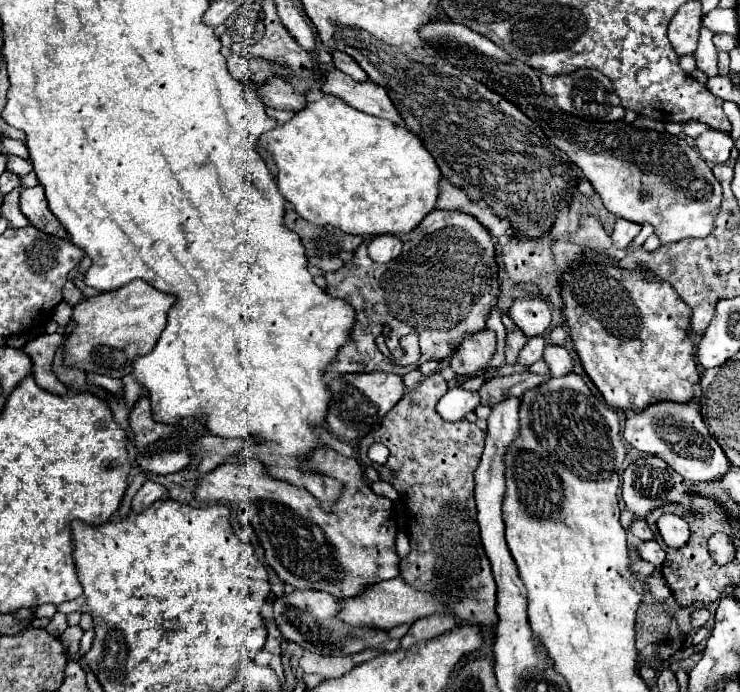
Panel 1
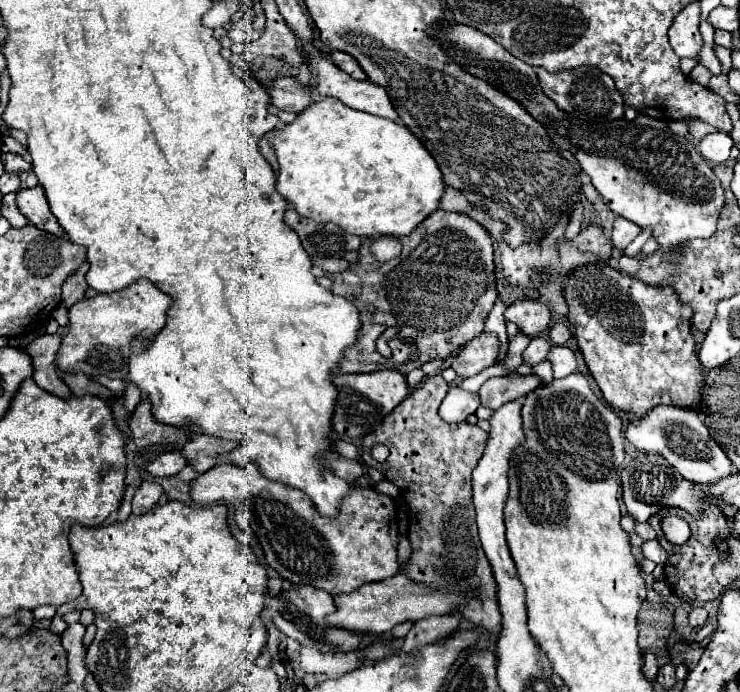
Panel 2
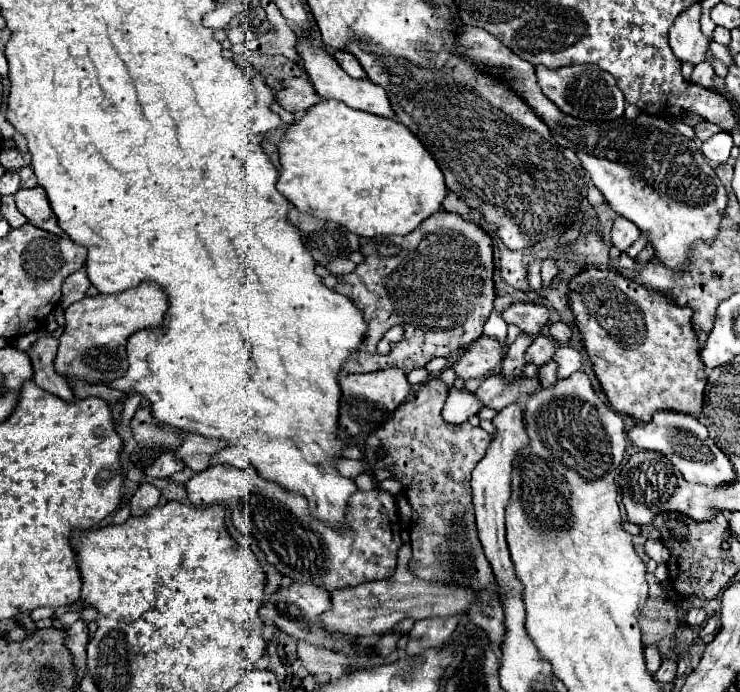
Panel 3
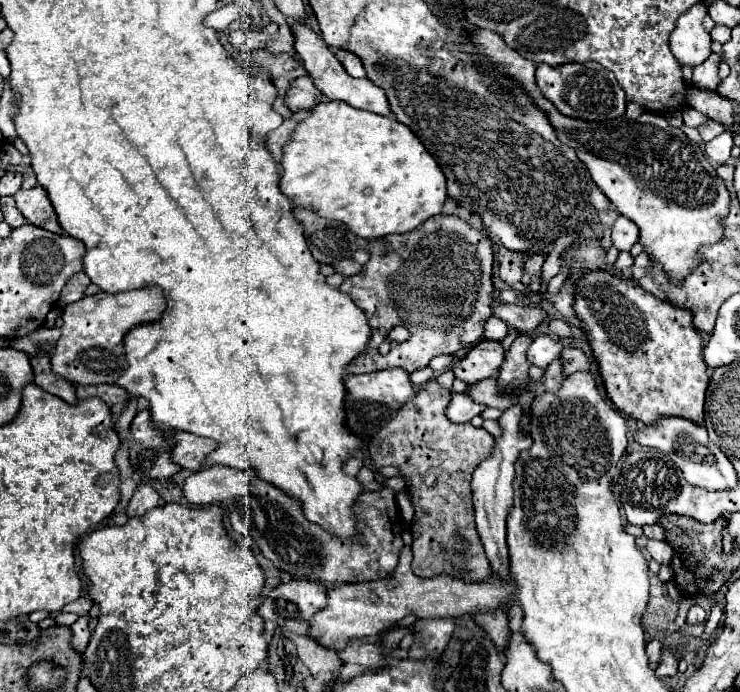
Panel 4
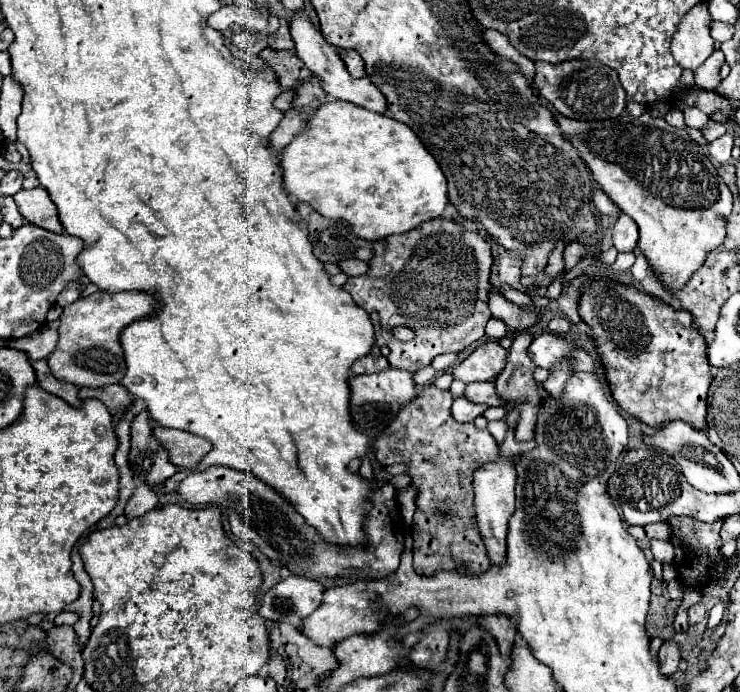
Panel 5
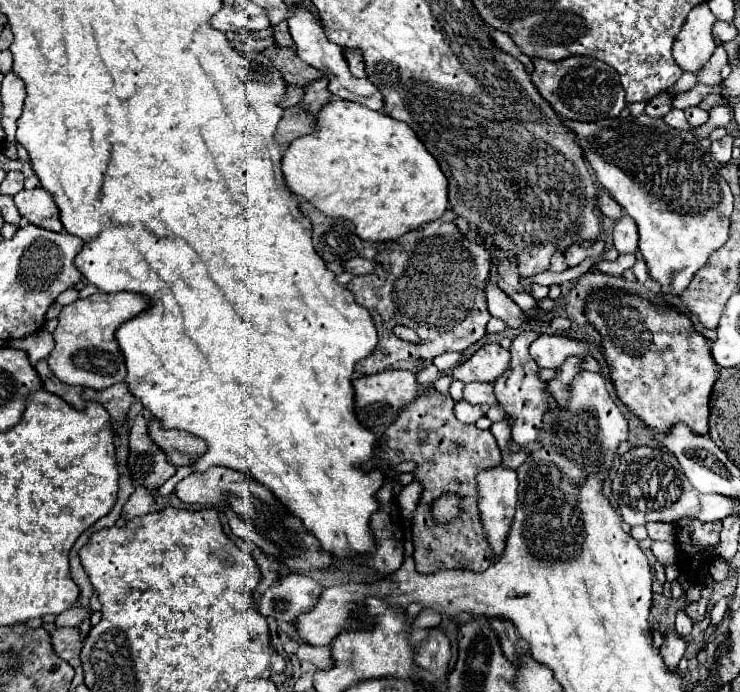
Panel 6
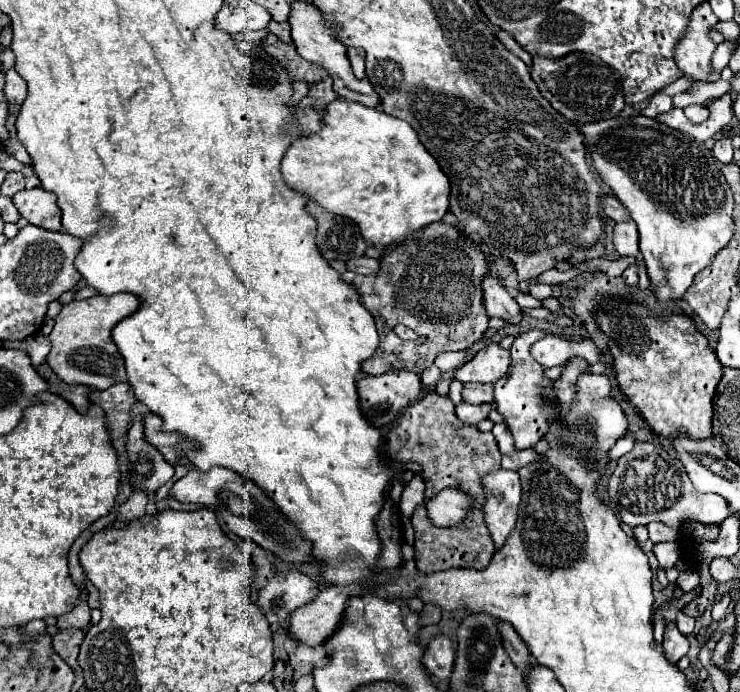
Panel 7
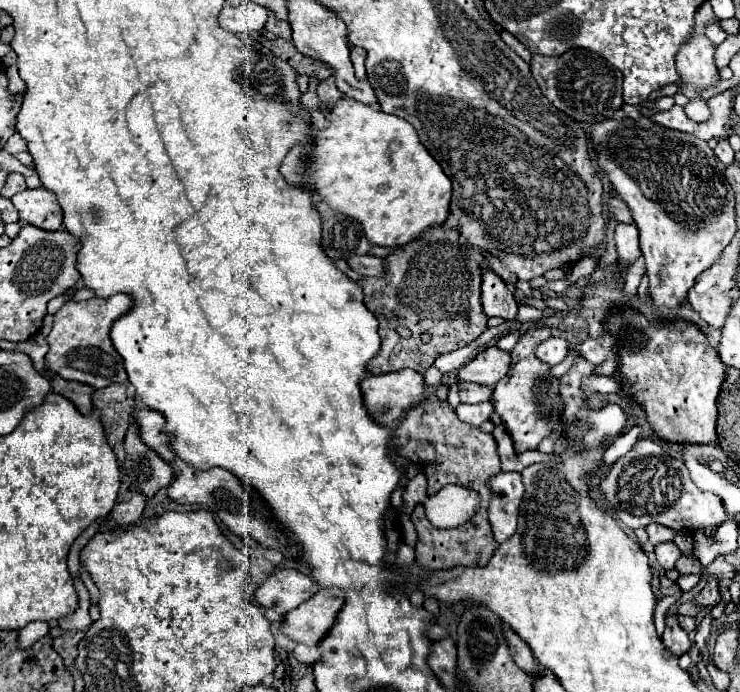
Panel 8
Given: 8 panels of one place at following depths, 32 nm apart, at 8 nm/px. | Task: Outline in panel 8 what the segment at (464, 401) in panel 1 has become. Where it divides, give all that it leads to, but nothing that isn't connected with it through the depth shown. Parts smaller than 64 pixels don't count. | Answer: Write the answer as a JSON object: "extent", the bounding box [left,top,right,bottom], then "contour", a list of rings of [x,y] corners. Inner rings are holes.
{"extent":[456,402,494,426],"contour":[[[482,402],[482,404],[460,404],[456,408],[456,414],[462,422],[470,424],[470,426],[480,426],[482,422],[490,420],[494,406],[492,402]]]}

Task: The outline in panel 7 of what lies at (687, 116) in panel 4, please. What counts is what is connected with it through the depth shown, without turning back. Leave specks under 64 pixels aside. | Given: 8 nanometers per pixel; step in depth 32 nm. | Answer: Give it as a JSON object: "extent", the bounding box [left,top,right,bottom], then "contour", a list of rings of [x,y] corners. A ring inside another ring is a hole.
{"extent":[684,104,708,124],"contour":[[[694,104],[694,106],[684,108],[684,114],[692,124],[702,124],[704,120],[708,120],[708,108],[702,104]]]}

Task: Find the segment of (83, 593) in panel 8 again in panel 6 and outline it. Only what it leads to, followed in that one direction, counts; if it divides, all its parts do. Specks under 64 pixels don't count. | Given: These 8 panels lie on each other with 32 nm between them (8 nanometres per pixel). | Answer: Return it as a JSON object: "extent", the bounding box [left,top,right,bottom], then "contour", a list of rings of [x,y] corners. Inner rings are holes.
{"extent":[56,608,86,626],"contour":[[[70,608],[70,610],[56,616],[56,626],[76,626],[84,618],[86,618],[84,608]]]}

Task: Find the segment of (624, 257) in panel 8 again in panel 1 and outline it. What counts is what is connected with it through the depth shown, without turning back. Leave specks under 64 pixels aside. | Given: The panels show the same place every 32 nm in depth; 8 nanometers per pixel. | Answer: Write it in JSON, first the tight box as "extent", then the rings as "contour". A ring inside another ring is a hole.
{"extent":[612,218,640,248],"contour":[[[618,218],[616,226],[614,226],[614,232],[612,232],[612,242],[614,242],[616,248],[624,248],[634,240],[634,236],[638,232],[640,232],[640,224],[624,220],[624,218]]]}

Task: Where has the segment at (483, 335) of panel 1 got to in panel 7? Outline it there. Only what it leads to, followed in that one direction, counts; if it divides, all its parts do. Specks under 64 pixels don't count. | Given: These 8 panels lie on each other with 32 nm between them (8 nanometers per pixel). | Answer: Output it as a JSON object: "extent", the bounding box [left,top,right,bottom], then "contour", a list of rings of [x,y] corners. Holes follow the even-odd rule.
{"extent":[454,342,510,384],"contour":[[[496,342],[486,344],[482,350],[476,352],[472,360],[462,364],[458,370],[454,370],[454,378],[460,382],[486,382],[494,384],[500,376],[508,372],[510,364],[510,352],[500,348]]]}

